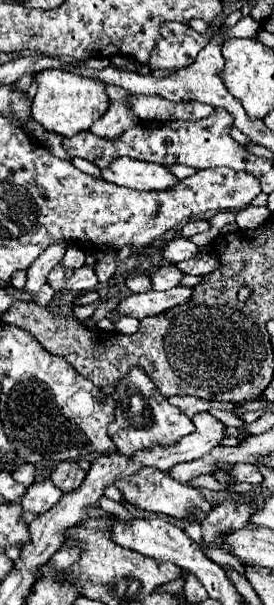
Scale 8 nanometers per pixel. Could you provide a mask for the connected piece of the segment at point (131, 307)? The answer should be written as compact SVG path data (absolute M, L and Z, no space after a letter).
M183 286L165 290L165 292L149 290L149 292L143 292L143 294L131 294L131 296L123 298L116 311L119 314L133 316L133 318L141 320L141 318L147 318L147 316L161 314L163 310L169 310L171 306L183 304L183 302L187 302L189 296L191 296L191 288L183 288Z

